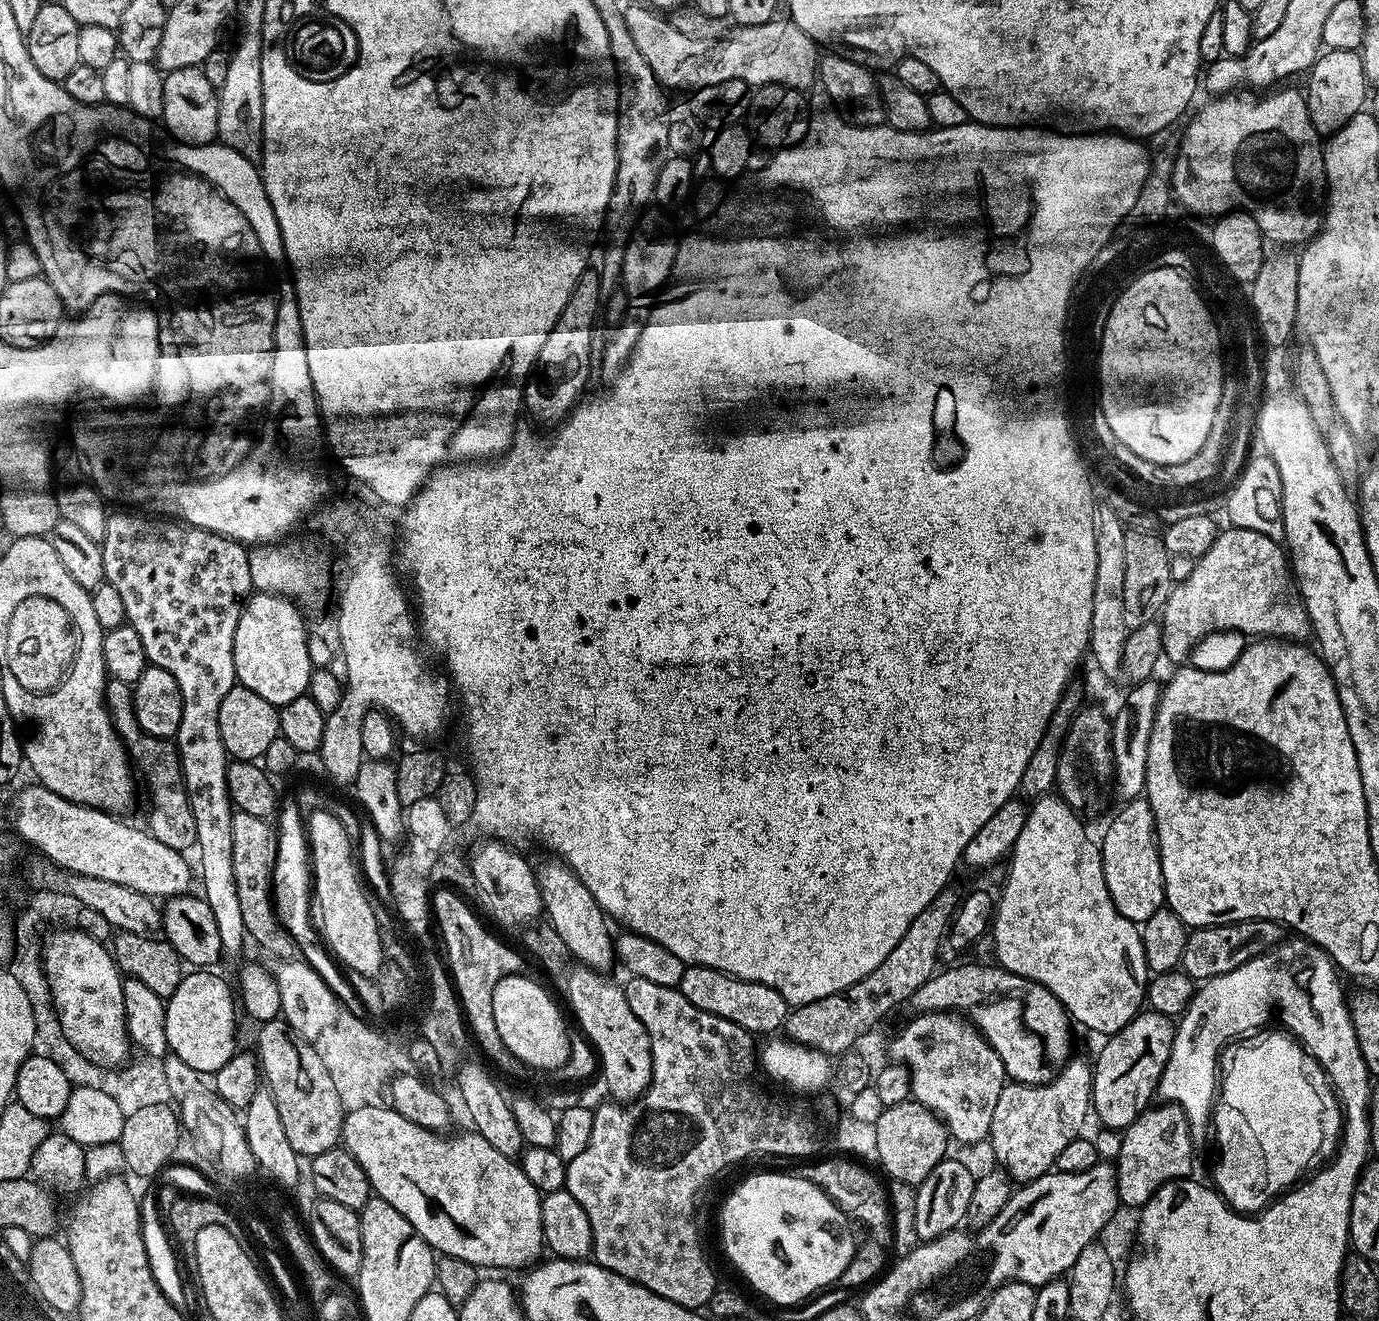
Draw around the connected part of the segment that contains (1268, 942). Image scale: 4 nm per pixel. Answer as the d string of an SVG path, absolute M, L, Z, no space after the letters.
M1243 920L1237 924L1218 924L1215 928L1198 928L1189 931L1186 950L1180 963L1183 971L1197 982L1230 974L1230 970L1238 970L1238 966L1257 956L1271 953L1271 948L1283 938L1284 932L1286 933L1285 925L1274 920Z

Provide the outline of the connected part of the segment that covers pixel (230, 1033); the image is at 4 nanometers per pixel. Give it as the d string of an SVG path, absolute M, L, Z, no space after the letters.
M192 970L185 975L184 981L178 986L178 990L174 990L174 994L166 1002L166 1038L168 1039L168 1052L177 1056L186 1066L193 1067L194 1070L202 1071L205 1074L214 1074L222 1066L226 1066L226 1062L230 1062L230 1058L235 1056L238 1051L236 1045L236 1008L238 1012L238 1004L234 999L234 988L227 984L220 976L215 976L212 970Z

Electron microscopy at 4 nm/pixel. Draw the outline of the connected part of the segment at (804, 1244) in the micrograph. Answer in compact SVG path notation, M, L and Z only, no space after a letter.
M756 1172L753 1176L748 1176L728 1197L724 1200L724 1205L720 1208L720 1240L724 1243L724 1252L728 1255L728 1260L748 1279L748 1284L756 1292L761 1292L768 1300L773 1300L776 1304L796 1304L799 1300L804 1300L807 1296L815 1294L819 1288L824 1288L827 1284L835 1285L839 1276L852 1261L852 1255L856 1253L857 1237L852 1237L853 1225L850 1223L843 1210L830 1199L825 1192L814 1182L805 1180L803 1175L787 1176L784 1172Z

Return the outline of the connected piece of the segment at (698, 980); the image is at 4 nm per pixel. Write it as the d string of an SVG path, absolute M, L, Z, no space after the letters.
M701 964L685 967L679 989L686 1002L694 1005L700 1013L716 1016L719 1020L729 1020L753 1034L775 1033L790 1011L790 1005L784 1001L782 994L778 994L778 990L758 982L739 980L736 976Z

